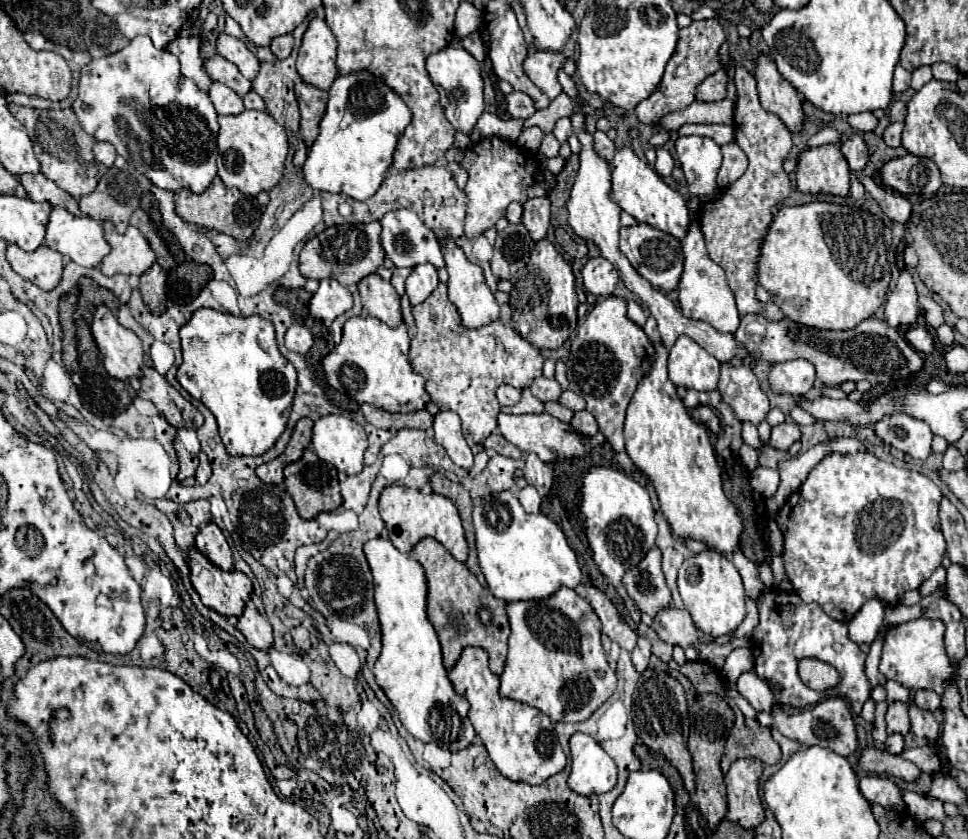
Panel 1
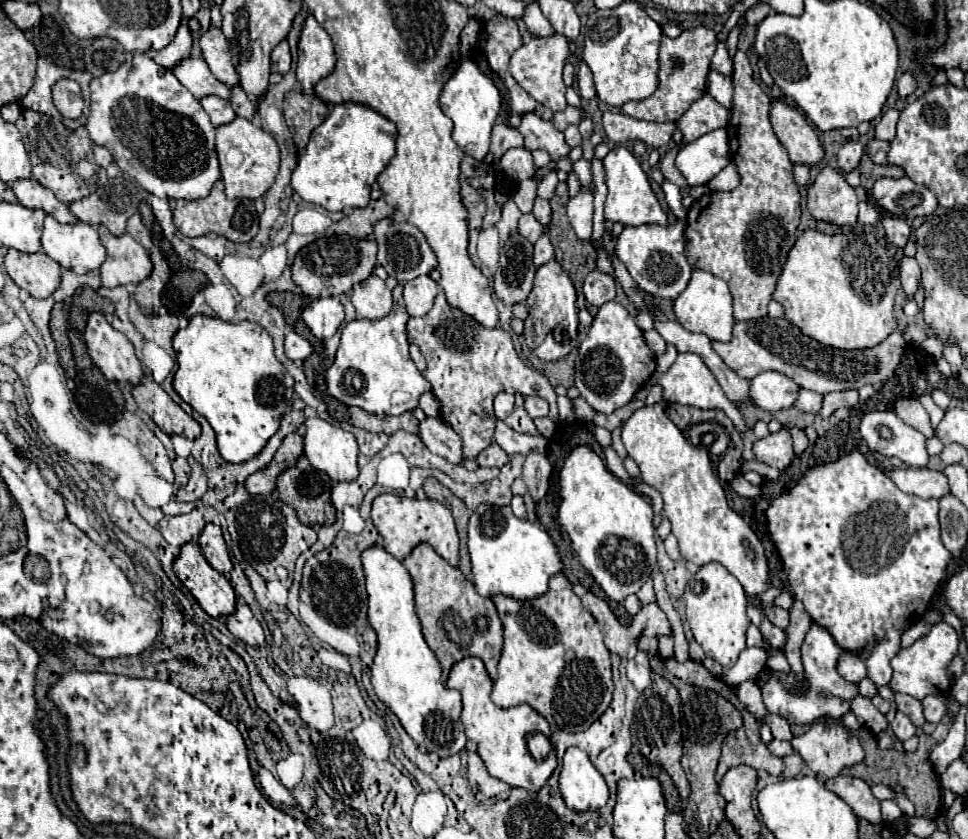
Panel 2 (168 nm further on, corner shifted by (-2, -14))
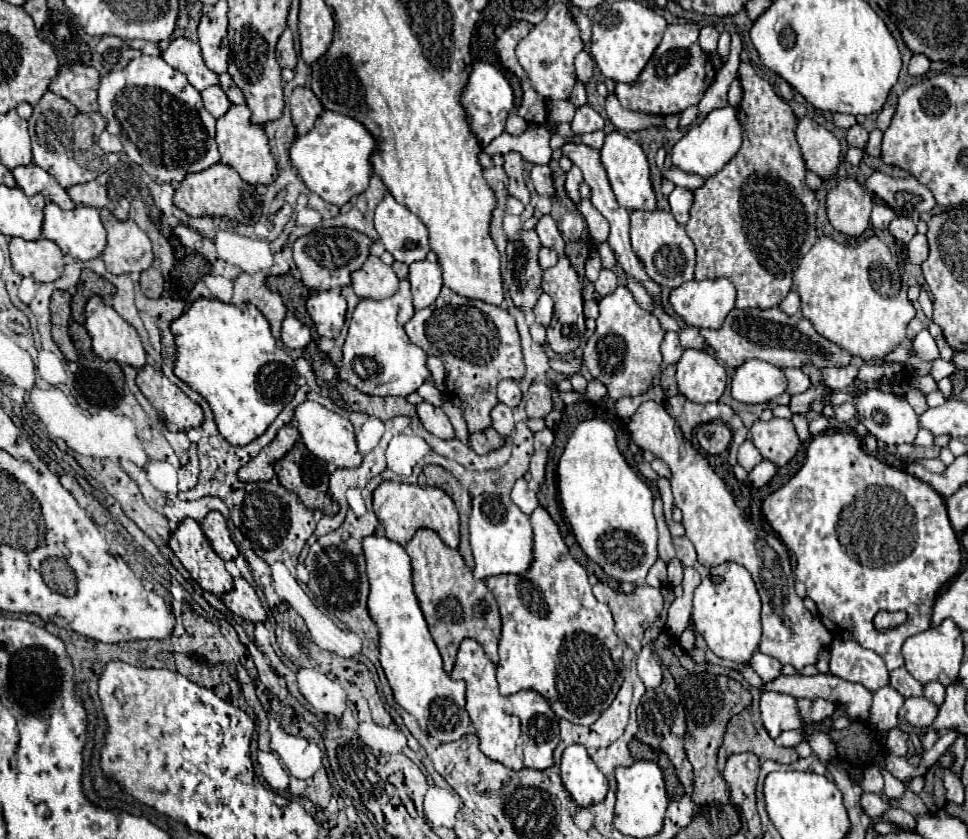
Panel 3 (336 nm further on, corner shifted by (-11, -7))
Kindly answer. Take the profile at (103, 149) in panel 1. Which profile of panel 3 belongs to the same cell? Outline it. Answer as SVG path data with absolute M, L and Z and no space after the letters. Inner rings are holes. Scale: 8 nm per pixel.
M106 130L100 134L100 148L102 148L106 154L110 154L110 152L120 154L120 152L122 152L122 144L120 144L120 140L118 140L116 136L112 136L112 134L108 134Z

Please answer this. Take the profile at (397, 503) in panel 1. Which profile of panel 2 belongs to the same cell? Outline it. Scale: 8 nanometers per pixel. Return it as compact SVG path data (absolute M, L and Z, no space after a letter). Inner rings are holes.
M385 493L375 497L371 509L373 525L377 527L379 535L383 537L383 547L403 561L415 545L429 543L449 565L459 565L459 537L453 523L451 511L443 503L435 503L433 499L409 499L393 493Z

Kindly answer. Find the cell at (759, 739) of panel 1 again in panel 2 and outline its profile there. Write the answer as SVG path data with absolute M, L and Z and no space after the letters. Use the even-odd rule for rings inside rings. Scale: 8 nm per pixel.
M743 727L731 731L725 737L715 779L719 781L727 773L727 769L731 769L735 765L749 765L753 769L763 767L771 775L781 775L785 769L783 759L771 755L769 749L765 747L765 743L751 743L751 739L747 737Z

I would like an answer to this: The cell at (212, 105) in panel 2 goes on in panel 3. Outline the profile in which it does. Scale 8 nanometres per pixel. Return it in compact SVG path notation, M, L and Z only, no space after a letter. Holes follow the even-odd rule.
M212 86L212 88L202 90L202 100L204 100L206 110L208 110L214 118L220 118L222 114L226 114L228 108L232 106L232 102L228 100L228 96L224 94L224 90L222 90L220 86Z

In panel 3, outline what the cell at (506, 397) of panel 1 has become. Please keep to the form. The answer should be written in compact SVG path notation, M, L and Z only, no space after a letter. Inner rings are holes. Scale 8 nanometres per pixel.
M502 380L498 384L498 400L510 408L518 406L520 400L522 400L522 392L520 392L520 386L518 382L514 380Z

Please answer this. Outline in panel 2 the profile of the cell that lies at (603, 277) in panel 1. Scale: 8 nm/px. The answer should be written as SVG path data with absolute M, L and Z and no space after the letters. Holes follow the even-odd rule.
M591 271L585 277L583 293L585 293L585 299L587 299L589 305L601 307L603 303L615 299L615 279L611 275L607 275L607 273Z

